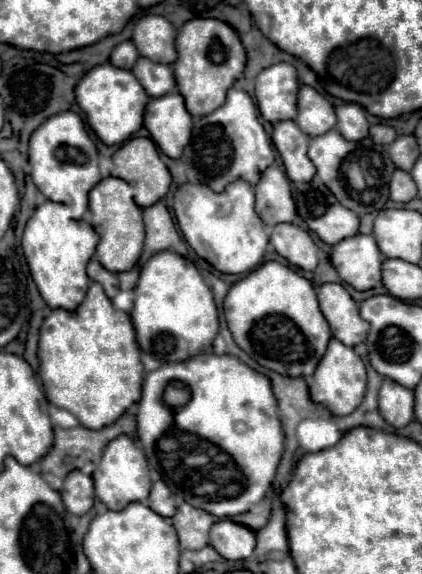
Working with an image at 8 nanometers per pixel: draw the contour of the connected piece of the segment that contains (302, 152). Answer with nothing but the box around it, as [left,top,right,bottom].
[272,120,316,182]

